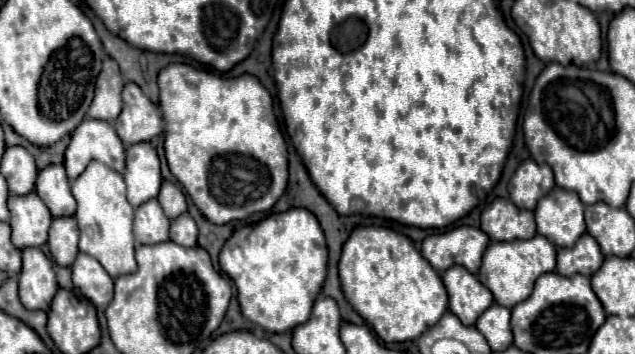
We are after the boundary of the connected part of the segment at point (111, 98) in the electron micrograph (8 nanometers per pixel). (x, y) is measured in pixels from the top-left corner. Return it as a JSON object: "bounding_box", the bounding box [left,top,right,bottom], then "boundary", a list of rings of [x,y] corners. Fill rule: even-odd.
{"bounding_box":[86,57,124,123],"boundary":[[[106,57],[102,61],[102,71],[98,75],[94,101],[86,115],[112,123],[118,117],[118,111],[122,111],[122,87],[124,79],[120,75],[118,63],[112,57]]]}

